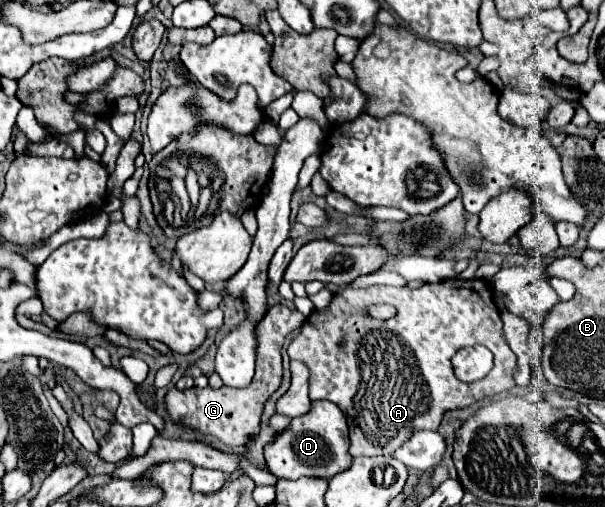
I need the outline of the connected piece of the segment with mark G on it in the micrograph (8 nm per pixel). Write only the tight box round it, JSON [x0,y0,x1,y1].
[166,305,304,447]

